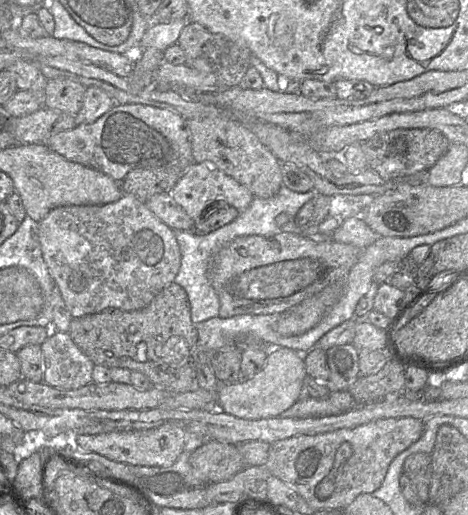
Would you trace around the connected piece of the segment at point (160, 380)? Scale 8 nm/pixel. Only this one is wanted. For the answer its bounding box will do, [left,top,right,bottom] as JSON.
[68,282,198,393]

